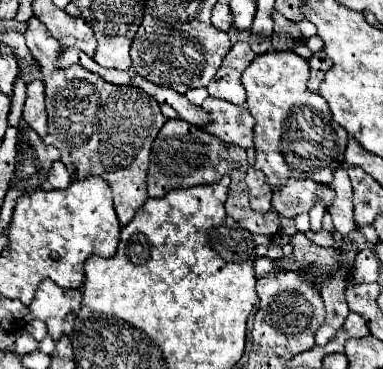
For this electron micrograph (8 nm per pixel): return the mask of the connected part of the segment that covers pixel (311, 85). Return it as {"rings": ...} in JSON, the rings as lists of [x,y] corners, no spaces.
{"rings":[[[314,53],[312,59],[308,61],[310,63],[310,81],[308,81],[308,89],[318,93],[318,87],[324,79],[324,73],[332,67],[332,61],[324,55],[324,53]]]}

